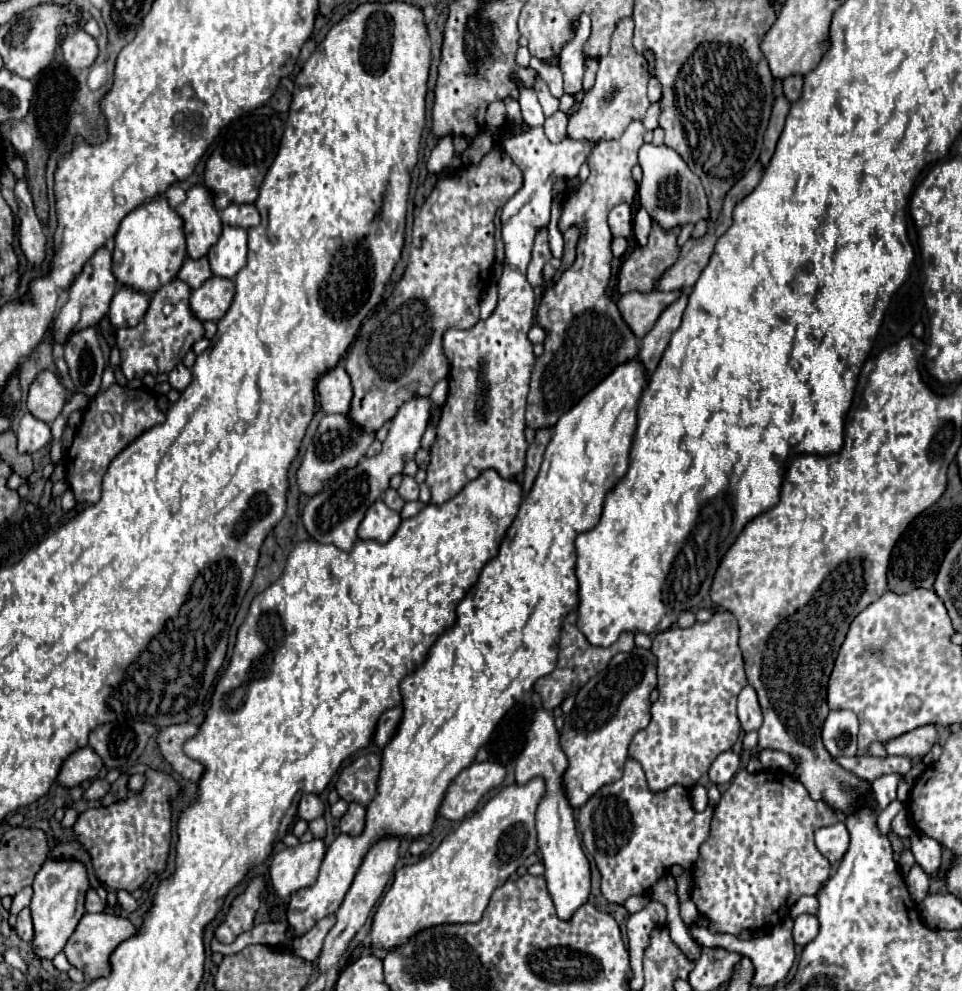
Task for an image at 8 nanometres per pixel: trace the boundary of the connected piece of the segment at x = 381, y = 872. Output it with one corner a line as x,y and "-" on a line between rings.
398,839
378,841
378,843
368,851
368,855
364,857
364,861
362,861
362,865
360,865
360,869
358,869
358,873
356,873
356,877
354,877
354,881
352,881
350,891
346,893
346,897
344,897
344,901
342,901
338,913
336,913
336,923
334,923
334,927
328,931
328,935
326,935
326,939
324,939
322,951
320,951
320,955
318,955
318,971
320,971
320,973
324,973
324,971
328,971
328,969
340,965
340,959
342,959
342,955
346,953
348,943
354,939
356,931
364,925
364,921
366,921
366,917
370,915
372,907
376,905
376,901
378,901
380,895
384,893
384,887
386,887
386,883
388,883
388,879
390,879
390,875
392,875
392,871
394,871
396,859
398,859
398,845
400,845

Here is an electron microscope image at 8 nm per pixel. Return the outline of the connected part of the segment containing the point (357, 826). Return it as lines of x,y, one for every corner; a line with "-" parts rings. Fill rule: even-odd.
356,801
348,803
346,815
340,819
342,831
344,833
352,833
352,835
360,833
364,829
364,813
366,813
366,809
360,803
356,803

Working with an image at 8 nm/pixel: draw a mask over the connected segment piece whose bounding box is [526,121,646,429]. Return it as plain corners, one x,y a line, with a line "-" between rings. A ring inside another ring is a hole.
632,121
620,139
600,141
588,159
588,181
564,203
558,227
560,231
566,231
570,225
578,225
580,241
574,265
546,289
536,311
538,325
546,329
546,341
544,353
534,365
528,393
526,425
532,429
552,427
560,415
572,409
616,365
634,359
638,353
638,339
622,321
616,303
606,295
612,261
612,233
606,217
614,205
630,205
634,201
638,185
634,183
630,171
638,163
638,149
644,143
644,133
646,129
642,121

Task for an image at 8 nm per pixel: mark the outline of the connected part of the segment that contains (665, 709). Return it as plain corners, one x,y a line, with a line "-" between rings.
716,611
714,617
712,617
708,623
696,623
696,625
688,627
688,629
670,627
670,629
658,633
658,635
654,637
654,641
652,641
652,649
650,649
650,651
652,651
652,653
656,655
656,659
658,659
658,691
660,691
660,695
658,695
656,703
652,705
652,721
650,721
650,725
648,725
646,729
638,731
638,733
634,735
634,739
632,739
632,743
630,743
630,757
636,759
636,761
642,765
642,769
646,771
648,783
650,783
650,789
652,789
652,791
664,791
664,789
668,789
670,785
676,785
676,783
678,783
678,785
684,785
684,787
690,787
690,785
694,785
694,783
708,771
710,763
712,763
720,753
732,749
732,745
738,741
738,737
740,737
740,733
742,733
740,723
738,723
738,717
736,717
736,695
738,695
738,693
742,691
742,687
746,685
746,675
744,675
742,651
740,651
740,647
738,647
738,621
736,621
736,617
734,617
730,611

